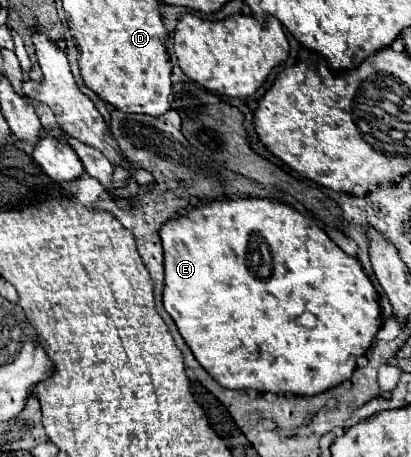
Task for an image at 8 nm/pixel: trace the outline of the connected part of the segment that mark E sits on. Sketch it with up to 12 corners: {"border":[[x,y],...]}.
{"border":[[261,197],[163,223],[165,311],[227,389],[317,395],[381,327]]}

